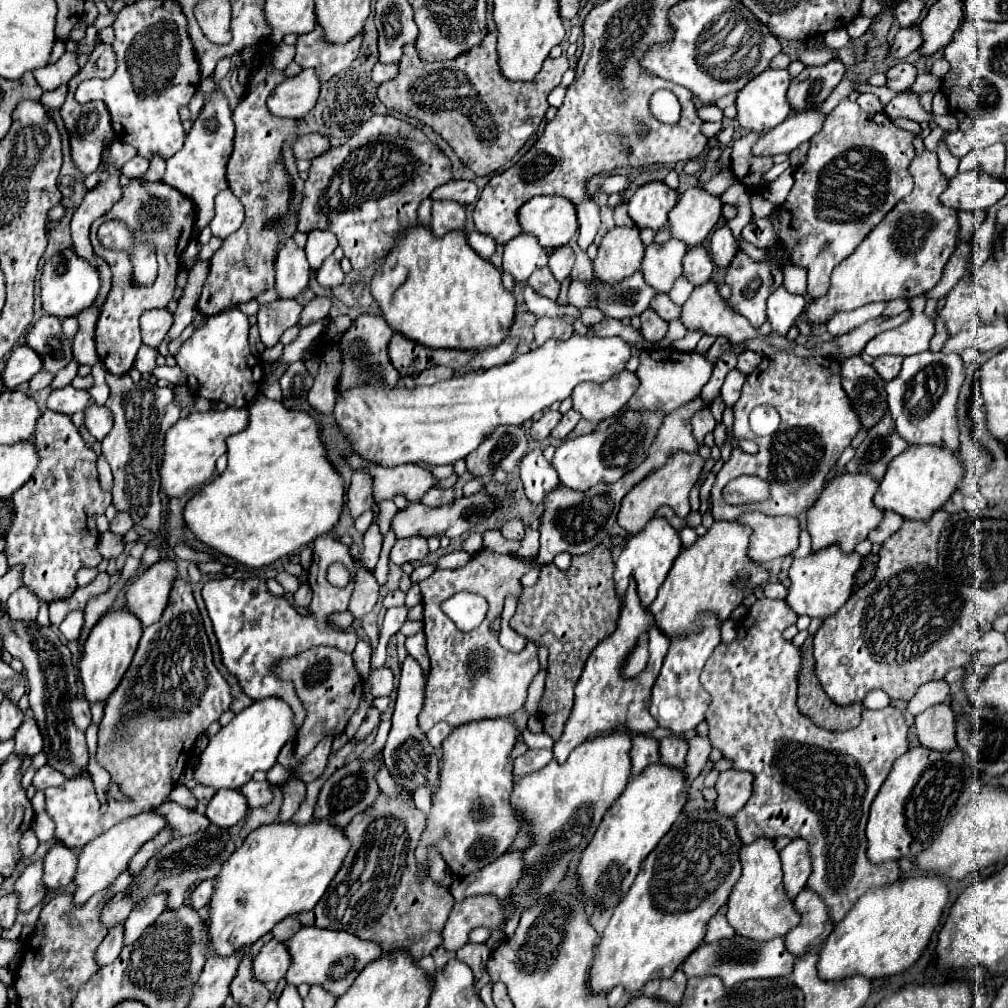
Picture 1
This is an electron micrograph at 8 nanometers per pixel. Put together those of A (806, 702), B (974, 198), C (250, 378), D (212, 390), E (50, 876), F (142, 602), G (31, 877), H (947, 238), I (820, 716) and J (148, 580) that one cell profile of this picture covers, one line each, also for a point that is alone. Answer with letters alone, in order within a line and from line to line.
A I
B
C D
E
F J
G
H

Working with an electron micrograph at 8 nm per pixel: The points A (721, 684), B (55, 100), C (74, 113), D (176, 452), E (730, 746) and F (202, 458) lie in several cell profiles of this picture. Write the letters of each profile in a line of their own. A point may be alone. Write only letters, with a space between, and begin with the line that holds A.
A E
B
C
D F

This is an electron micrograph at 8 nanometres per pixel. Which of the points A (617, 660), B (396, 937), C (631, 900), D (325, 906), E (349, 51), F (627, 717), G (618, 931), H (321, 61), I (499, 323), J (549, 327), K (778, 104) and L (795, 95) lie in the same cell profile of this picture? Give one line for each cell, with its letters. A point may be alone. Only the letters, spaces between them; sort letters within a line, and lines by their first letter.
A F
B D
C G
E H
I
J
K
L

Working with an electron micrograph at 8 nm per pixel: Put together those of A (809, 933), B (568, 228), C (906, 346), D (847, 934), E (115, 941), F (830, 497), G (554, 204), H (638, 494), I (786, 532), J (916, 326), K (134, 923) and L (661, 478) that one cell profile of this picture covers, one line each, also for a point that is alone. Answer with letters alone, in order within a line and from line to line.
A
B G
C J
D
E
F
H L
I
K

